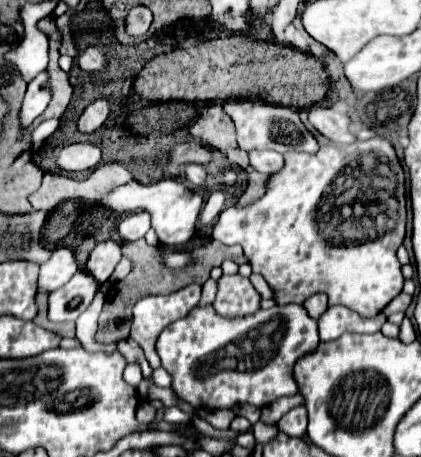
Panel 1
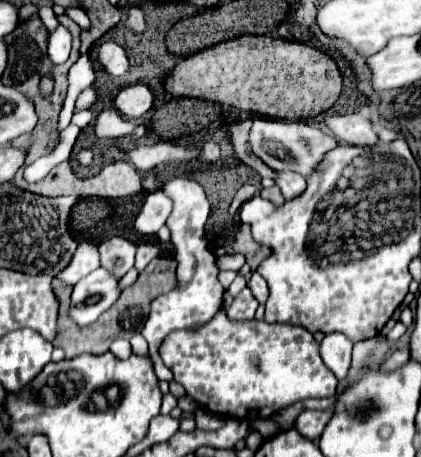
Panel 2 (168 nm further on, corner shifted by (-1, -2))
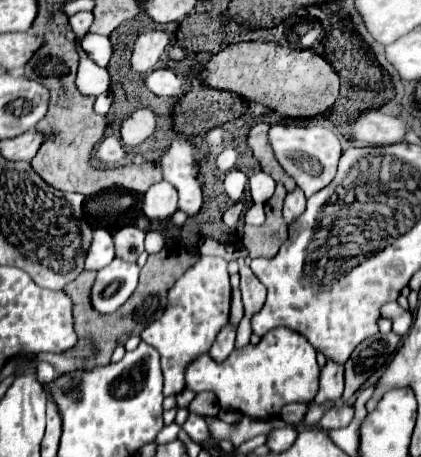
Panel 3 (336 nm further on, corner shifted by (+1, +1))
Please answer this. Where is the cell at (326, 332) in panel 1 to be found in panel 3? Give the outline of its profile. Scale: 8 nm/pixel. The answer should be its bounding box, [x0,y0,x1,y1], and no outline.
[314,362,344,404]

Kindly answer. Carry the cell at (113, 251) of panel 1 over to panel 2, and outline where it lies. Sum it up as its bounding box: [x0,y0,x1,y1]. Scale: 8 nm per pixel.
[98,237,136,277]

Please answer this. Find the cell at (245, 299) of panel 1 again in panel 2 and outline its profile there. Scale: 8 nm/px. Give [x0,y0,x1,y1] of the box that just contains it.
[226,287,258,319]

